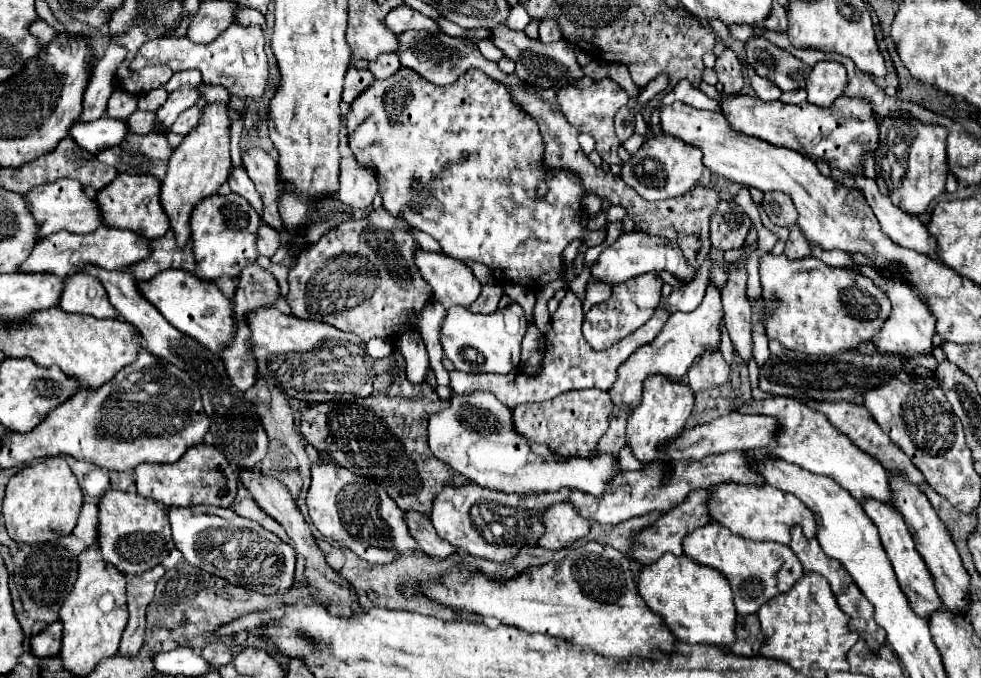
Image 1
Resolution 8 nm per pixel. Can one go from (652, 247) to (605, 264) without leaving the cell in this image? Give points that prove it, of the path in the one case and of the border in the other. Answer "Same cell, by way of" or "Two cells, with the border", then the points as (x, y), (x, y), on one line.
Same cell, by way of (628, 253)

